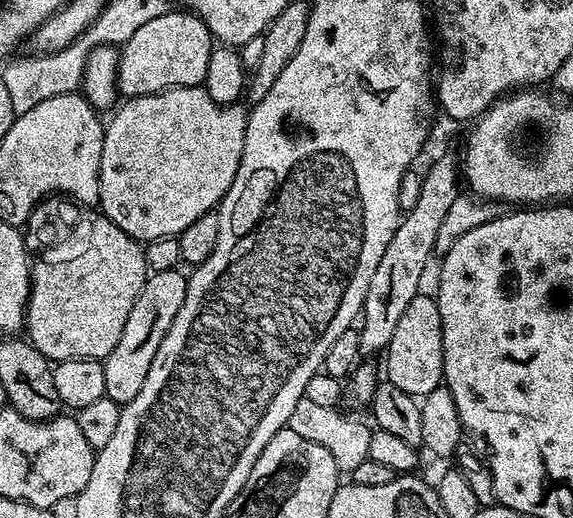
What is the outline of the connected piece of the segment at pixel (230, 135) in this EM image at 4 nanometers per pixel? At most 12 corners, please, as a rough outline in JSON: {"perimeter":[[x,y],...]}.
{"perimeter":[[205,91],[122,102],[98,208],[140,243],[229,191],[242,127]]}

